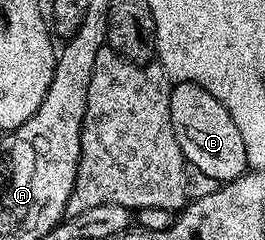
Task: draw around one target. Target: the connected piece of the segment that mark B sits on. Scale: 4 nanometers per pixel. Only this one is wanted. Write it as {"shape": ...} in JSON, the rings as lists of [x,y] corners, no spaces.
{"shape":[[[175,83],[170,89],[170,109],[172,110],[172,130],[176,130],[176,142],[180,142],[182,157],[189,167],[204,170],[208,178],[216,178],[220,182],[235,180],[247,171],[246,155],[244,154],[244,138],[240,138],[240,130],[236,130],[236,122],[232,122],[232,114],[208,90],[195,84]]]}

